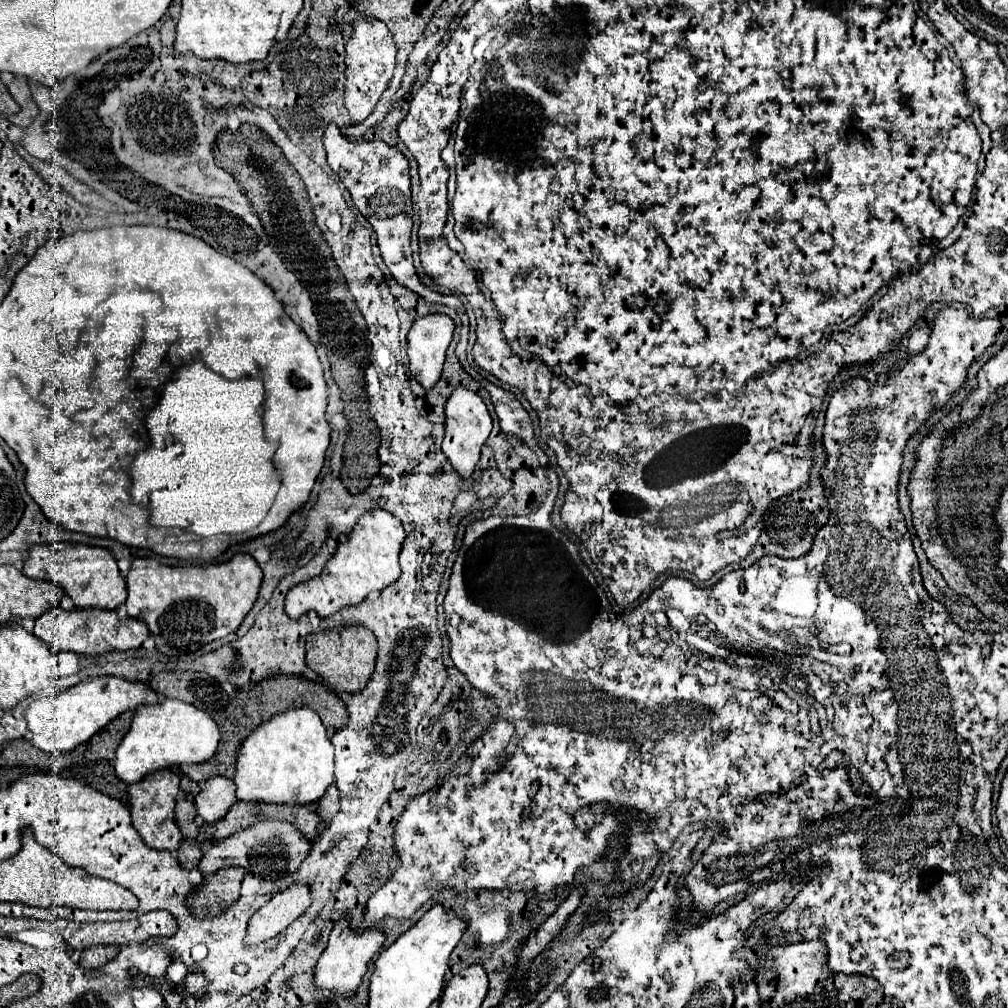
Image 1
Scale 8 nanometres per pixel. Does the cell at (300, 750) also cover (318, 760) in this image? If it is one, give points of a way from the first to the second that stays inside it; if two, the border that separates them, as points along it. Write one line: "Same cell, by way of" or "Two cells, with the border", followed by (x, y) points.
Same cell, by way of (311, 756)

